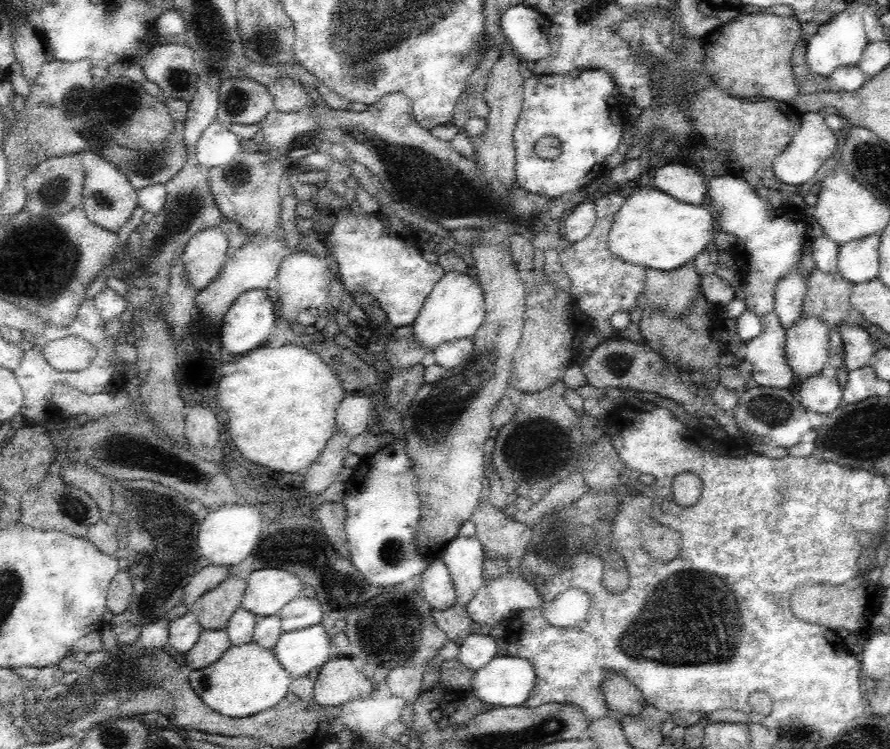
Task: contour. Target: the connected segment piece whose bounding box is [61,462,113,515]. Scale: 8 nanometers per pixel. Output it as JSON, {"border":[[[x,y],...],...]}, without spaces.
{"border":[[[70,462],[61,464],[64,481],[70,485],[82,488],[96,502],[102,514],[112,514],[111,482],[108,477],[95,472],[84,465],[74,465]]]}

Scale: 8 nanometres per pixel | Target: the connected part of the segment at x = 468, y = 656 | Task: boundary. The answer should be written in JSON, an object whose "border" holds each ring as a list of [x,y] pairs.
{"border":[[[469,634],[459,647],[460,650],[456,658],[460,664],[472,670],[478,670],[488,664],[488,661],[492,660],[498,652],[494,638],[484,636],[484,634]]]}

